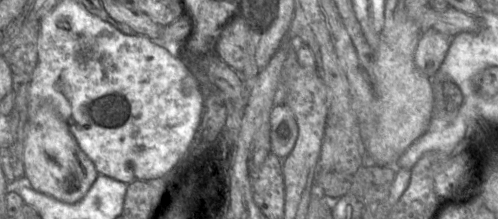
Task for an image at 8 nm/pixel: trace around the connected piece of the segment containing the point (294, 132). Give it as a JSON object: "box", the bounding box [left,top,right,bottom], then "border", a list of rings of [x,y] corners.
{"box":[269,105,298,159],"border":[[[274,105],[269,114],[270,152],[280,159],[286,158],[292,151],[298,136],[298,125],[289,106]]]}

